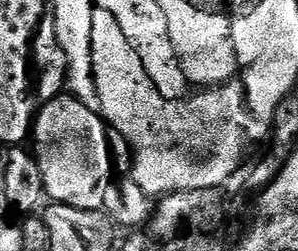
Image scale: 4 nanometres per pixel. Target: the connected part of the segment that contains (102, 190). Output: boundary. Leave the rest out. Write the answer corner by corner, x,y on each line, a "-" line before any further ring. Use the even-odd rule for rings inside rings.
62,92
52,98
38,112
31,131
31,142
37,145
35,153
45,177
46,195
63,206
104,211
107,188
115,181
112,137
109,123
72,93

